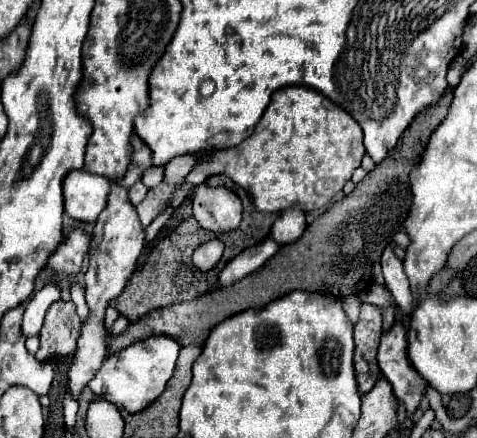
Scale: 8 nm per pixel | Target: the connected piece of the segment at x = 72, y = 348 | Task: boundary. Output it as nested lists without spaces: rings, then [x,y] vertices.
[[[55,301],[45,315],[43,327],[39,331],[41,347],[35,353],[39,361],[49,361],[61,355],[73,355],[77,351],[77,341],[81,335],[81,323],[75,313],[75,305],[69,301]]]

